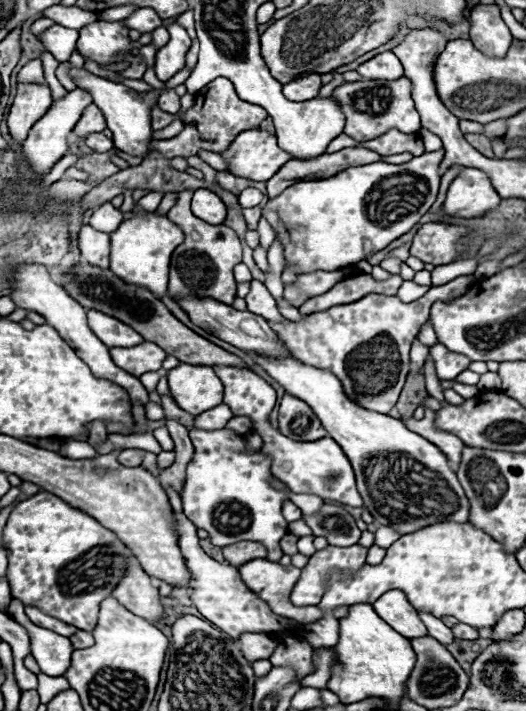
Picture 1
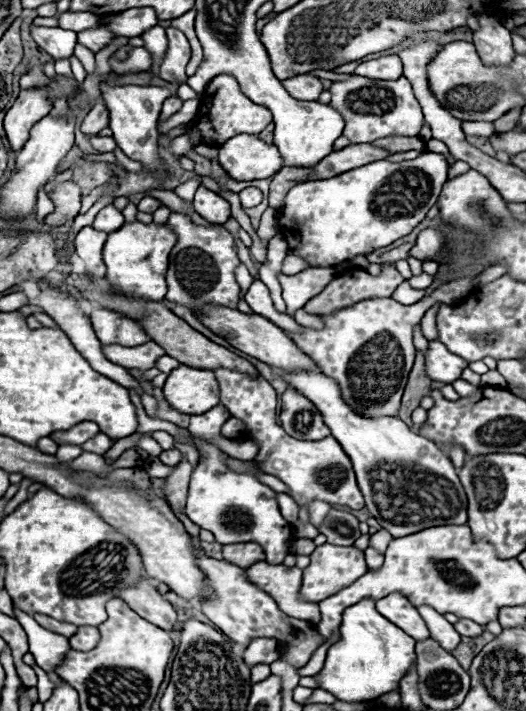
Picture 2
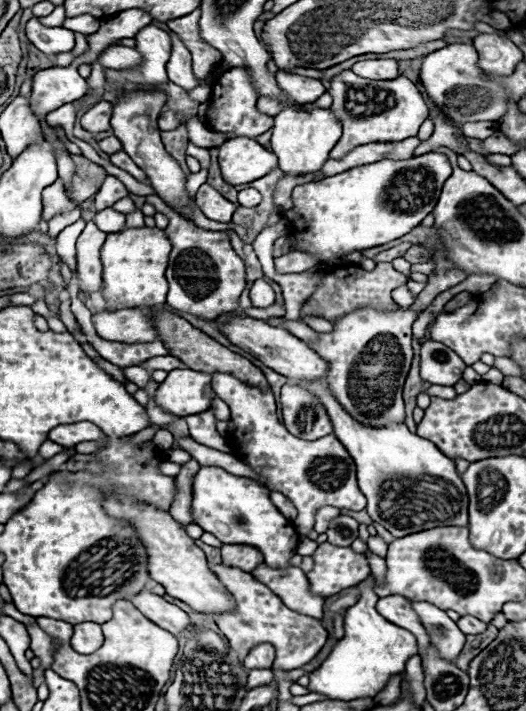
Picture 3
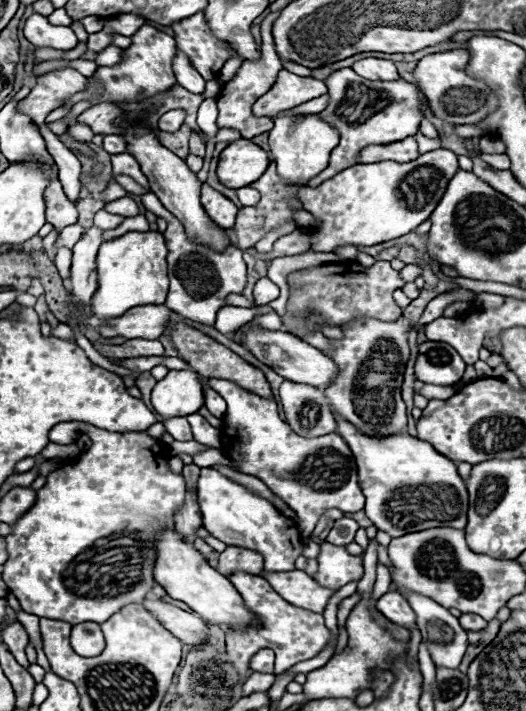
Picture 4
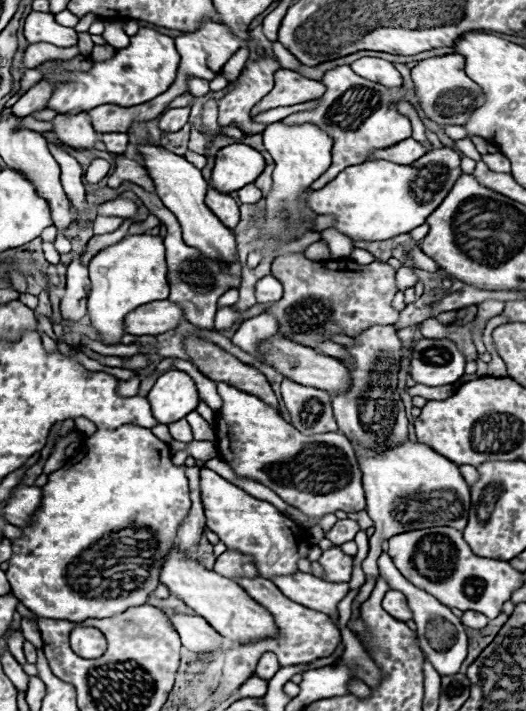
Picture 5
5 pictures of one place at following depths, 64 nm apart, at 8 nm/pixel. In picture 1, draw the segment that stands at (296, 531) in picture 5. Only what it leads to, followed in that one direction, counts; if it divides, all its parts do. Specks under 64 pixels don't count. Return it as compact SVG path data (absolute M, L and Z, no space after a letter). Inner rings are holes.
M190 430L196 454L188 466L182 490L184 514L198 528L210 534L212 544L228 546L242 540L256 540L266 546L266 560L282 558L280 540L288 534L288 522L282 518L282 502L288 494L270 484L270 458L262 452L246 454L246 440L232 430Z

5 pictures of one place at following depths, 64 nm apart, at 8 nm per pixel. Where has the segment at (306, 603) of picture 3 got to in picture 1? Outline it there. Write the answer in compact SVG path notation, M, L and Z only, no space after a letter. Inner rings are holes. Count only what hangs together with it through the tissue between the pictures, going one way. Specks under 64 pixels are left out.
M252 560L240 566L238 570L244 584L252 588L262 600L266 600L276 614L294 618L302 624L316 622L322 618L322 610L318 606L294 606L290 602L292 588L300 578L298 568L280 566L278 562L268 560Z

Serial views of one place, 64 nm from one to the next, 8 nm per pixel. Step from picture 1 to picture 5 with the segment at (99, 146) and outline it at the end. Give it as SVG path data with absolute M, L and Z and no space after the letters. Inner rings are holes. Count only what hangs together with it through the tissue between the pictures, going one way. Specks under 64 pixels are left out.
M106 132L102 136L108 152L112 154L124 154L126 146L128 146L128 134L126 132Z

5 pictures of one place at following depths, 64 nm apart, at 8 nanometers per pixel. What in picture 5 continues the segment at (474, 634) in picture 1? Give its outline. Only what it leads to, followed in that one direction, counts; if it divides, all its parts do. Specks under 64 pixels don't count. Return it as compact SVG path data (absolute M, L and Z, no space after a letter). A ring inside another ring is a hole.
M464 612L462 616L462 624L466 628L474 628L474 630L480 630L488 624L488 618L484 618L484 614L476 614L476 612Z

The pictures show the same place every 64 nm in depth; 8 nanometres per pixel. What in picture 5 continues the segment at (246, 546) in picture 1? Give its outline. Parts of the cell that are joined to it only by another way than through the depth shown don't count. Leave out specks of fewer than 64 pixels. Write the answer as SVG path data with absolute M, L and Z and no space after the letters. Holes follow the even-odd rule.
M226 550L222 556L216 558L214 564L214 572L230 578L230 580L238 580L238 578L256 578L258 570L252 562L252 558L234 552L234 550Z

